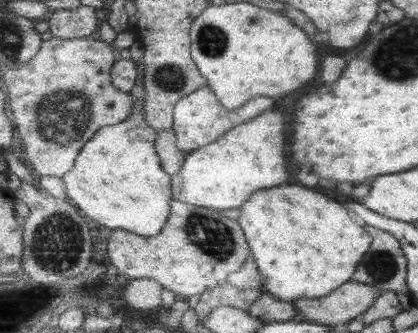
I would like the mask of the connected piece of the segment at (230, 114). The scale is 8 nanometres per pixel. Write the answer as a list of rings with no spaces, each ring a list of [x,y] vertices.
[[[209,84],[203,88],[199,88],[198,91],[184,96],[176,104],[173,129],[178,137],[179,148],[182,148],[188,154],[189,152],[198,150],[198,148],[214,143],[232,128],[257,118],[267,108],[273,108],[273,104],[275,104],[275,98],[257,96],[257,98],[253,98],[253,100],[244,104],[241,108],[231,110],[222,105],[222,102],[218,99],[218,96]]]

